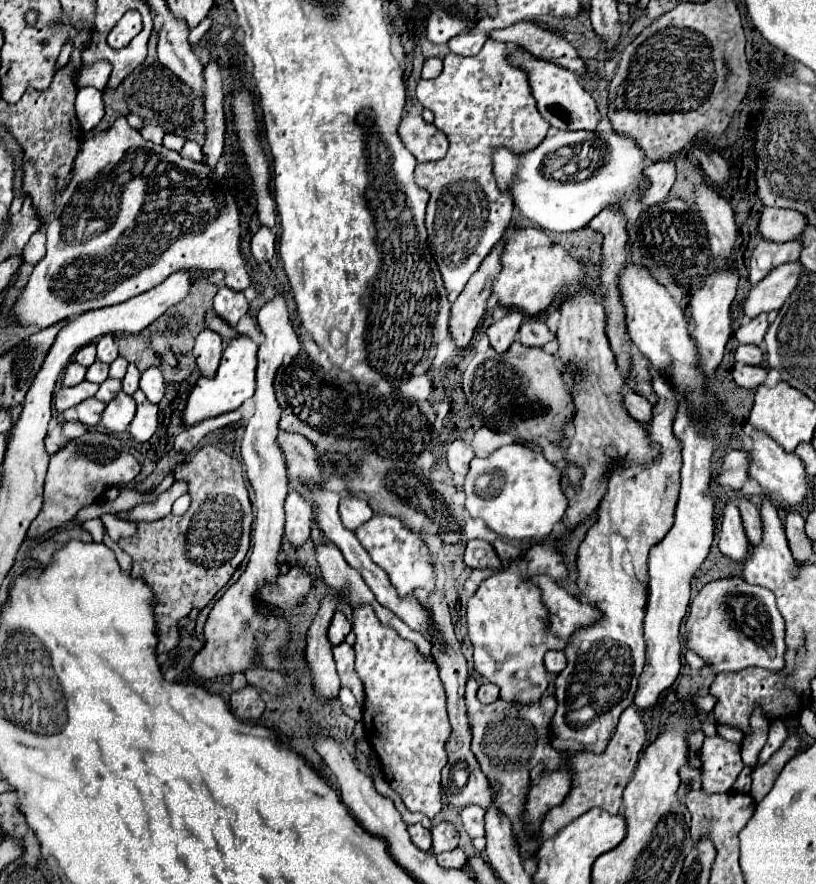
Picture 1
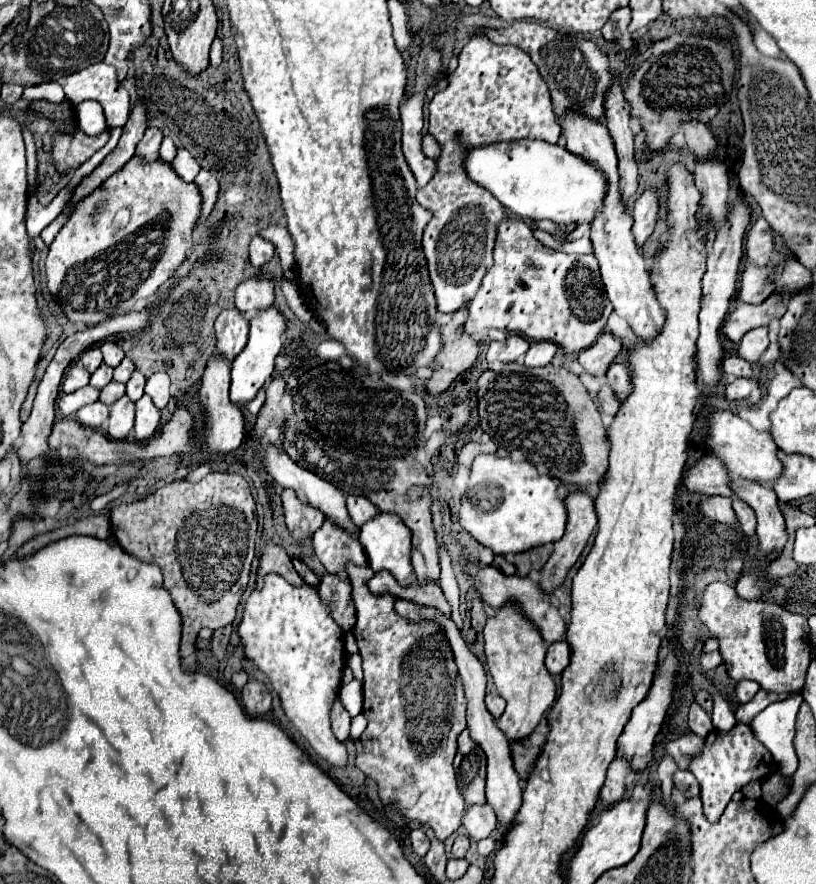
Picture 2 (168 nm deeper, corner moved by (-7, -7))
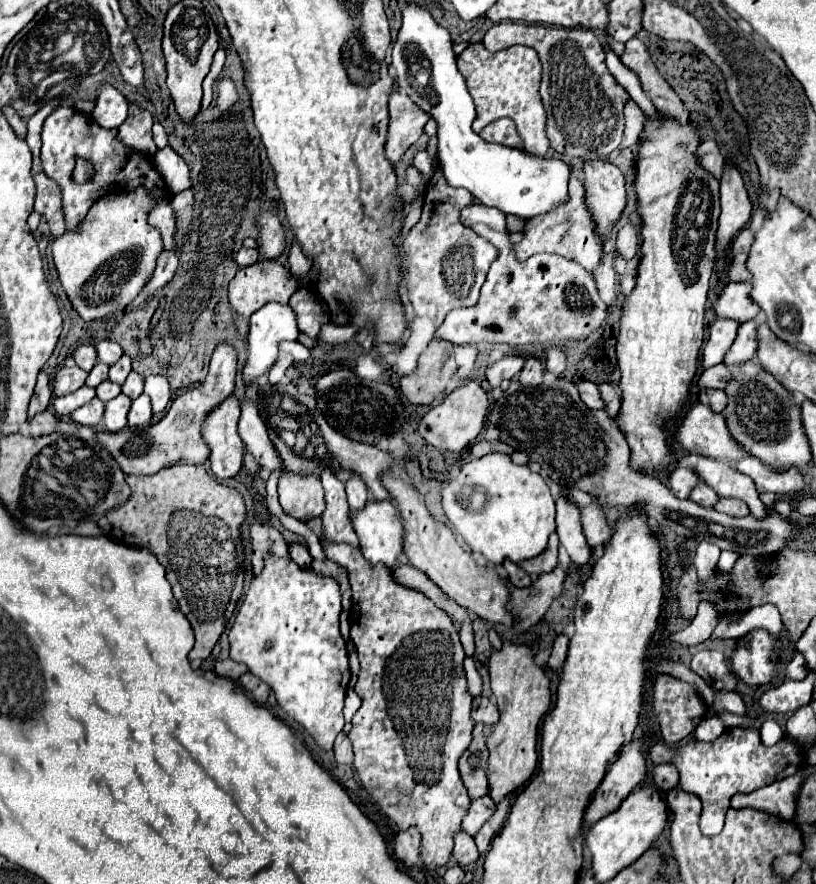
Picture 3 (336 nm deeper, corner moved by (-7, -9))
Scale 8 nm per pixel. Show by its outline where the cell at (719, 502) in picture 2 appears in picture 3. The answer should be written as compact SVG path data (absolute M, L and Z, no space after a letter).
M699 482L699 486L695 486L695 490L691 490L691 496L689 500L697 502L699 506L707 506L707 508L713 508L713 504L719 500L719 496L703 482Z

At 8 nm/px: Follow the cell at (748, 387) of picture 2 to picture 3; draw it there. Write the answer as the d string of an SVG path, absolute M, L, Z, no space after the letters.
M707 390L709 396L709 406L715 412L721 412L723 406L727 404L727 394L723 394L723 390Z

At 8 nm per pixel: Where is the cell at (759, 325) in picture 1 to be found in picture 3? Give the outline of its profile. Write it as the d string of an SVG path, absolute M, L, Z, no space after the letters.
M753 320L739 326L737 338L723 358L725 366L735 366L739 362L745 362L747 358L755 358L755 326L757 324Z

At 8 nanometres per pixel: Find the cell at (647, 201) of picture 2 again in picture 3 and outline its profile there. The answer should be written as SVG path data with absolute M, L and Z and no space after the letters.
M625 224L617 234L617 254L619 254L619 258L631 260L637 254L637 246L639 246L639 232L631 224Z

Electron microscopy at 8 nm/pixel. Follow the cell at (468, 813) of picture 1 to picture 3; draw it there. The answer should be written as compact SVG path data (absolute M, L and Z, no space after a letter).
M489 796L473 800L467 814L463 816L463 830L467 830L471 836L475 836L477 830L491 818L493 812L495 812L495 802L491 802Z

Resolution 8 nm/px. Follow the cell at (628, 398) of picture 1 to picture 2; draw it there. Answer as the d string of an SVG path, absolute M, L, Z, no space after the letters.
M603 384L601 390L597 392L597 402L599 402L601 412L609 414L609 416L615 416L617 410L619 410L619 406L621 406L621 400L617 398L617 394L607 384Z

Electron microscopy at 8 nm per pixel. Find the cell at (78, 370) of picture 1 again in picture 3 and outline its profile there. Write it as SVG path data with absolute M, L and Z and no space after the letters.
M63 366L53 376L53 394L55 396L67 396L75 390L79 390L85 384L87 372L79 366Z

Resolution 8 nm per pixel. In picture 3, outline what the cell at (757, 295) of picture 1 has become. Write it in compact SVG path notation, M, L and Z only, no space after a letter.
M713 320L709 326L709 338L701 352L701 366L709 368L723 360L723 354L731 348L731 342L735 340L739 324L727 322L727 320Z

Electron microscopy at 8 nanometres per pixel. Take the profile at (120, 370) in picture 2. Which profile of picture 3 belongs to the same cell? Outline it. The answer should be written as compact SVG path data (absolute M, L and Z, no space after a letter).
M123 354L111 368L109 368L109 380L115 384L123 384L127 374L131 372L131 358L127 354Z

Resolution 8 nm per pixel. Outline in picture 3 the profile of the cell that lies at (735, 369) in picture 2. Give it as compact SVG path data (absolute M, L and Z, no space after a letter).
M717 364L717 366L711 366L709 370L703 370L703 372L701 372L701 376L699 376L699 380L697 380L697 386L723 390L723 386L727 386L727 378L731 378L729 368Z

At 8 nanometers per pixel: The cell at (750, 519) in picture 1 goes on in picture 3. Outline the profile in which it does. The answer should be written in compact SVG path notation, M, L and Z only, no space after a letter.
M719 498L719 502L713 508L719 510L719 512L725 512L725 514L731 514L735 518L741 518L741 516L747 516L749 514L747 504L745 502L739 502L735 498Z

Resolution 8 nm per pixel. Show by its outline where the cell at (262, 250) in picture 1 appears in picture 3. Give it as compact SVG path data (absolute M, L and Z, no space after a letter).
M241 248L241 250L237 252L237 256L235 256L235 262L237 262L241 268L251 266L251 264L255 264L257 260L259 260L257 248Z

